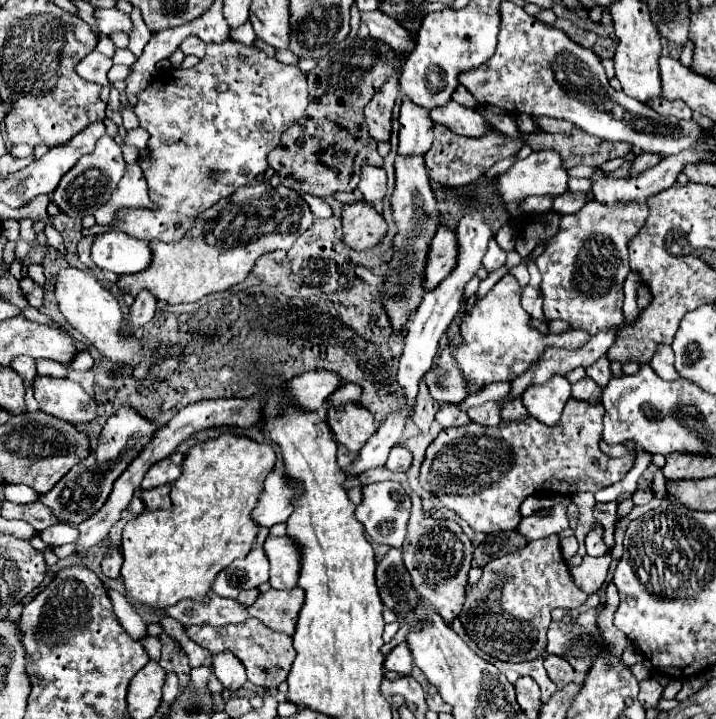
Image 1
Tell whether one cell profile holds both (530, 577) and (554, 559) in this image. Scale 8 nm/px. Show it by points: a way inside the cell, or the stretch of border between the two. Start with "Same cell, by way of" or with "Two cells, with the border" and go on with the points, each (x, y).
Same cell, by way of (537, 560)

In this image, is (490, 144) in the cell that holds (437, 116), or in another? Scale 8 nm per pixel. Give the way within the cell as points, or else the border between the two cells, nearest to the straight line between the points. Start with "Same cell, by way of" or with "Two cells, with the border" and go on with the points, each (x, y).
Two cells, with the border (434, 124), (444, 125), (448, 130), (457, 135), (462, 135), (464, 138), (483, 138), (486, 134), (490, 134), (492, 130)

